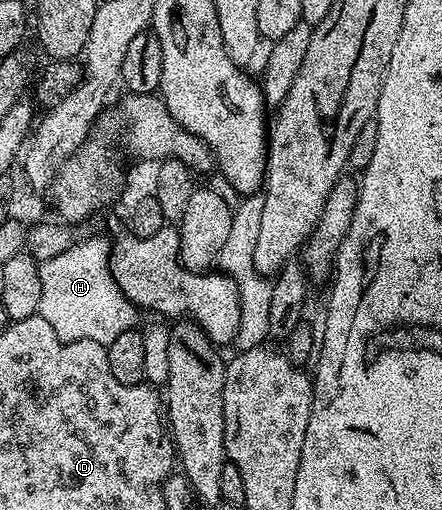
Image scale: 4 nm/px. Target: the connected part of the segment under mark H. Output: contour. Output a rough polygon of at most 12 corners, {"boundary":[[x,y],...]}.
{"boundary":[[110,243],[40,263],[41,315],[64,342],[107,344],[138,325]]}

